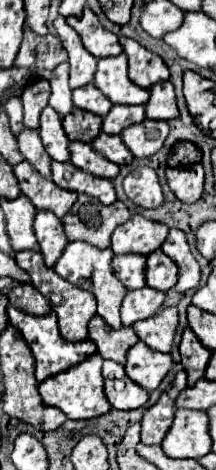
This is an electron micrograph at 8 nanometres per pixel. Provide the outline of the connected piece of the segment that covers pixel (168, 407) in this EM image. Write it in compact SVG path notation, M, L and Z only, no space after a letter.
M168 386L160 400L150 406L144 412L142 418L142 442L144 444L160 444L168 432L168 428L172 426L174 420L174 412L176 412L176 396L180 394L182 386Z

